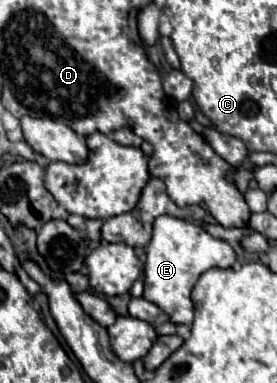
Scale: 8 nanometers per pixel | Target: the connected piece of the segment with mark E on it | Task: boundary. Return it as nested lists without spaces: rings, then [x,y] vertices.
[[[160,215],[154,221],[154,233],[146,247],[144,261],[144,299],[158,305],[164,313],[168,313],[172,323],[190,325],[194,317],[194,307],[190,301],[190,291],[198,277],[212,269],[228,269],[236,261],[234,249],[222,241],[208,235],[200,225],[194,225],[184,219],[176,219],[170,215]]]

